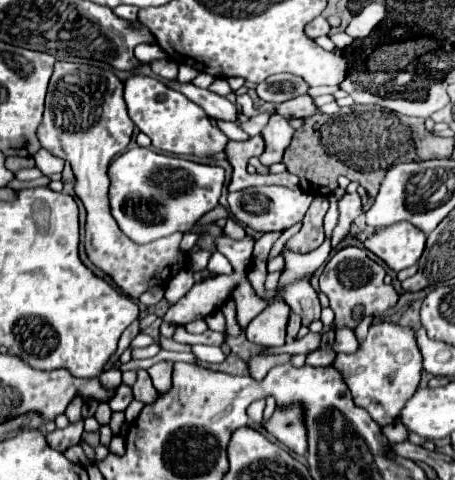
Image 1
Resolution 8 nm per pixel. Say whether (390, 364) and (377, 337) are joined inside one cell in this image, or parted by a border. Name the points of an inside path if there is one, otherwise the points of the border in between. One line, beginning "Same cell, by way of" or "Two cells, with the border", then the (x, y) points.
Same cell, by way of (380, 351)

